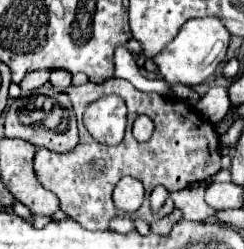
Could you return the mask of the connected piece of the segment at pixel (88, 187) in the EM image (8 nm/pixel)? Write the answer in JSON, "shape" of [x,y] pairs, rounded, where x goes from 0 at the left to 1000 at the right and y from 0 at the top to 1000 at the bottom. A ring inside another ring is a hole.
{"shape":[[[459,309],[426,333],[344,333],[344,341],[287,341],[262,365],[295,406],[311,454],[328,566],[287,614],[221,614],[205,598],[148,598],[139,622],[139,687],[148,711],[180,711],[180,751],[213,775],[238,775],[246,831],[279,855],[303,888],[320,888],[344,920],[369,928],[443,928],[443,904],[467,871],[508,871],[492,839],[459,815],[459,759],[508,711],[541,703],[574,719],[598,751],[598,807],[582,815],[574,847],[541,855],[541,880],[582,880],[598,896],[631,896],[689,855],[705,855],[713,815],[689,799],[656,839],[648,871],[615,855],[607,783],[639,743],[672,743],[697,775],[738,767],[787,735],[844,727],[877,695],[902,687],[902,550],[893,534],[852,510],[844,486],[779,486],[779,422],[738,398],[680,398],[648,373],[582,373],[541,333],[484,309]],[[455,373],[488,378],[525,430],[516,550],[492,582],[418,582],[385,566],[385,550],[336,502],[336,446],[344,422]],[[566,462],[623,470],[639,518],[631,542],[598,574],[566,574],[541,550],[541,494]]]}

